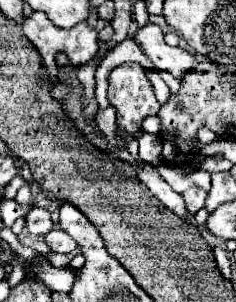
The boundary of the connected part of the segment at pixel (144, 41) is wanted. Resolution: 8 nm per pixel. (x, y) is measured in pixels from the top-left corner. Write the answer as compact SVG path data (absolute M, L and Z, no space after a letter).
M147 23L143 29L139 29L133 39L141 47L141 51L155 63L157 71L167 71L177 81L181 81L185 73L197 67L197 59L181 47L169 47L163 41L163 31L153 23Z

